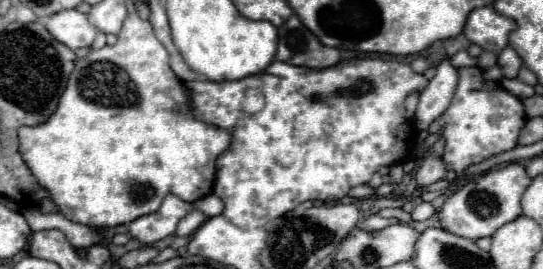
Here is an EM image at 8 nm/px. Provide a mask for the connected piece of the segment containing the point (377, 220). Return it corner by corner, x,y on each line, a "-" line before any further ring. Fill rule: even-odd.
372,214
370,218
366,218
366,220
362,222
362,228
366,228
366,230
380,230
380,228
386,228
386,226
390,226
390,224
396,224
396,222
398,222
396,218
386,220
386,218
380,218
378,214

